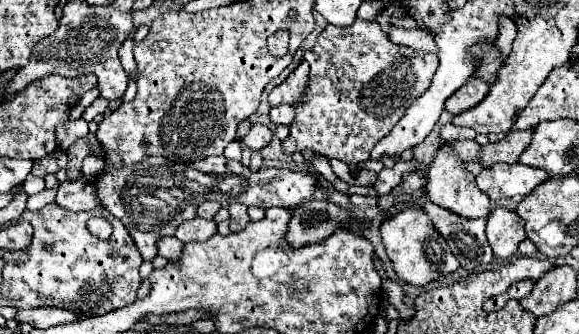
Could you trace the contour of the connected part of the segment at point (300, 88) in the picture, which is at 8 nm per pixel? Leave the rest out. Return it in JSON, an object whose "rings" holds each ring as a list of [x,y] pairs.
{"rings":[[[302,60],[298,64],[298,68],[280,86],[276,86],[270,92],[268,104],[270,106],[278,106],[278,104],[290,104],[290,106],[294,106],[296,100],[300,98],[300,94],[306,90],[306,86],[308,86],[308,66]]]}

